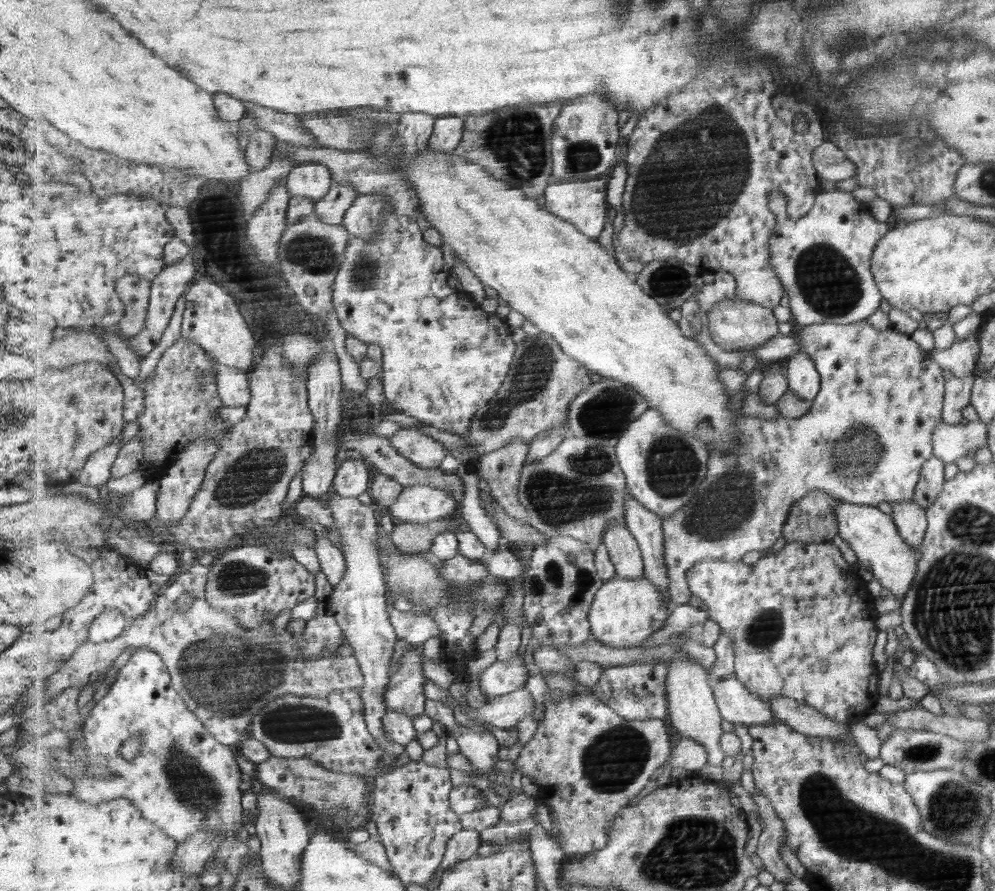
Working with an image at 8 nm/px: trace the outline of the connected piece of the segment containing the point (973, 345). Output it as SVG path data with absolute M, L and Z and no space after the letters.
M975 334L968 335L947 348L932 348L929 354L938 366L951 371L953 377L965 378L973 372L978 357L978 340Z

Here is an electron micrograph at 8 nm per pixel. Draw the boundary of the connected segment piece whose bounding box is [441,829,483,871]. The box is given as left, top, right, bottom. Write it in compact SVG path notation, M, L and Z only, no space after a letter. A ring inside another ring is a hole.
M463 829L461 832L454 834L448 842L445 859L441 864L441 871L454 868L465 860L476 858L477 850L481 848L483 843L481 833L482 831Z

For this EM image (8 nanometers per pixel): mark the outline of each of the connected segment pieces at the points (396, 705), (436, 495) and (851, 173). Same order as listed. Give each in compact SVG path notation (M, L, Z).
M420 645L403 655L402 667L393 673L385 693L388 710L402 712L411 719L426 712L424 656Z
M413 485L404 487L398 501L388 510L395 523L425 524L456 516L460 503L445 490Z
M831 140L817 147L812 157L821 178L836 183L856 176L857 165Z

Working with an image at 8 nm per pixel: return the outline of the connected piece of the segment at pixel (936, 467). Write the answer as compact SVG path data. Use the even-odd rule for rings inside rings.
M933 456L925 460L923 464L919 482L915 486L915 494L911 499L924 510L926 510L939 492L941 492L944 481L944 465L941 460Z

